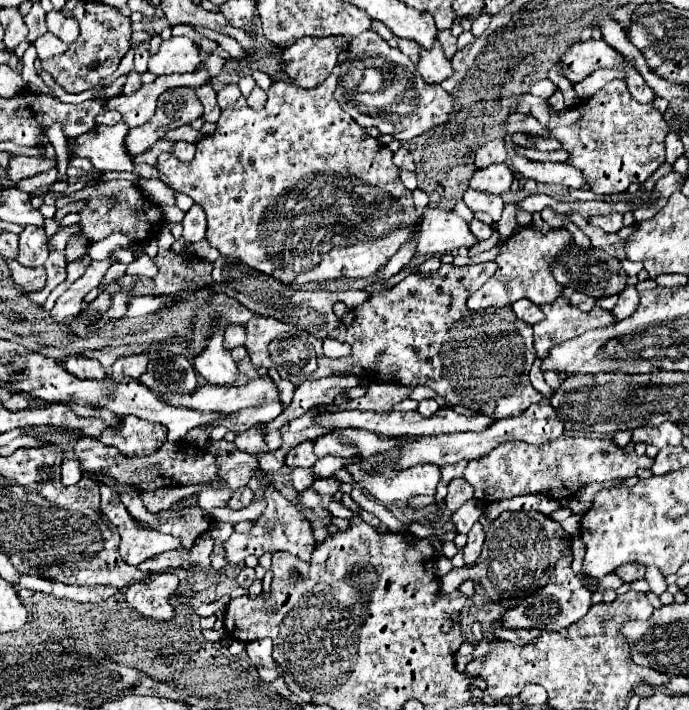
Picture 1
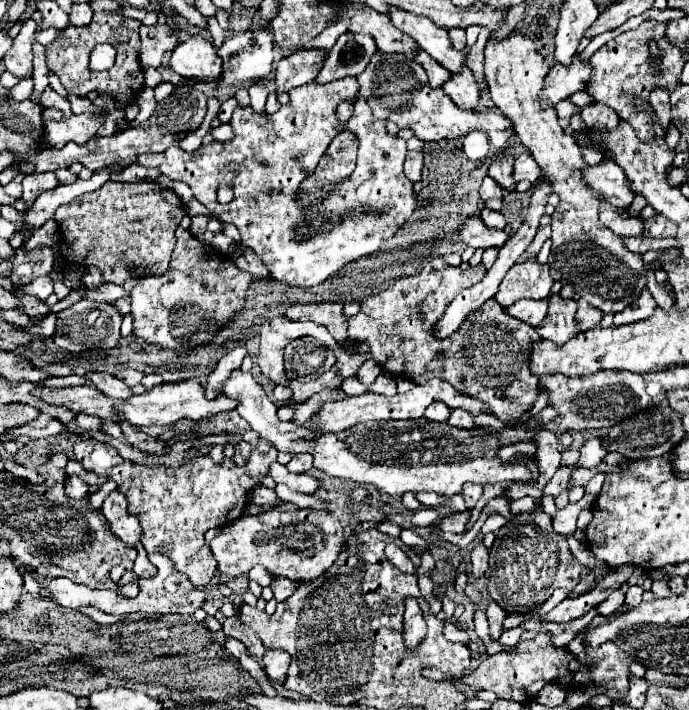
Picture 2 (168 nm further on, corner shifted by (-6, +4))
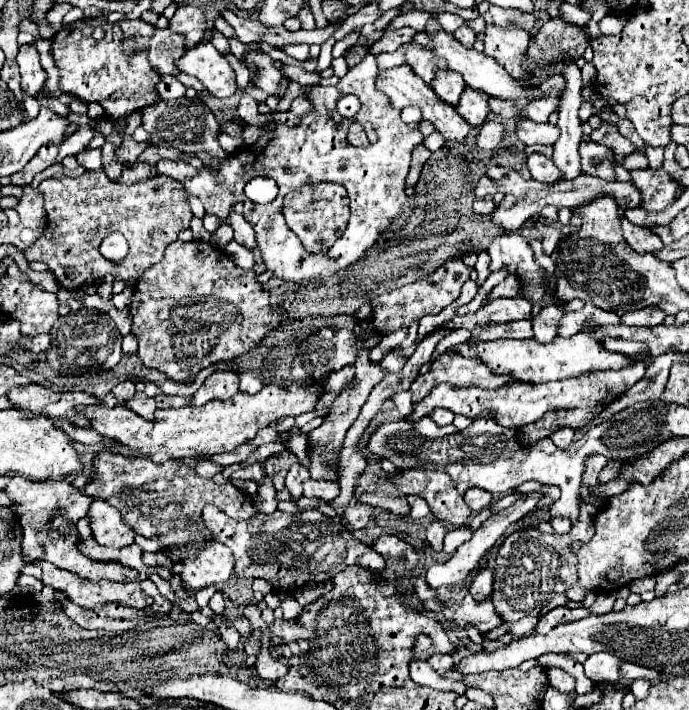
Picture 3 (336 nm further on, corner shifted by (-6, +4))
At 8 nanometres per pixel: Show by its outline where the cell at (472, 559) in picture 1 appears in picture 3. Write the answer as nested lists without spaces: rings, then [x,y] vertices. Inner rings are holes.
[[[481,569],[481,571],[475,575],[475,579],[473,579],[471,587],[469,587],[469,593],[473,595],[473,599],[475,599],[477,603],[485,601],[485,599],[491,595],[491,591],[493,591],[493,587],[491,587],[491,575],[493,575],[491,569]]]

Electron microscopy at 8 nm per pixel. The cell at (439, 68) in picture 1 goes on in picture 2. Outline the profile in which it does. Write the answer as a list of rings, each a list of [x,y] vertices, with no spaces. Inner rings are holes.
[[[469,67],[461,75],[453,75],[443,83],[443,91],[463,109],[475,109],[479,99],[479,87]]]

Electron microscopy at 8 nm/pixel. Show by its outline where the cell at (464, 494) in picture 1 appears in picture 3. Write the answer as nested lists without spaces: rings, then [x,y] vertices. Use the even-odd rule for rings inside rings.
[[[469,489],[469,491],[465,493],[465,503],[473,509],[473,513],[479,513],[481,509],[491,507],[493,495],[489,495],[489,493],[483,489]]]

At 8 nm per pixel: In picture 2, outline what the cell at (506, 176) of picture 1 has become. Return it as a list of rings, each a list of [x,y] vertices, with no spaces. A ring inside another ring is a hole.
[[[523,153],[515,159],[515,167],[513,167],[513,179],[515,181],[527,179],[527,181],[535,183],[539,177],[541,177],[541,169],[529,153]]]

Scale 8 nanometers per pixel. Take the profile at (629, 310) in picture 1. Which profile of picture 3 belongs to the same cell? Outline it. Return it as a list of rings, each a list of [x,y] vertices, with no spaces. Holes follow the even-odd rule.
[[[645,307],[637,311],[629,311],[623,317],[623,325],[637,325],[637,327],[653,327],[661,325],[665,319],[665,313],[659,307]]]

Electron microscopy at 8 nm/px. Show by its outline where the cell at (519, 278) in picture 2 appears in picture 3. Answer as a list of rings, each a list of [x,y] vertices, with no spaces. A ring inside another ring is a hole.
[[[507,277],[503,283],[491,289],[491,293],[487,295],[487,301],[495,301],[499,297],[517,297],[517,293],[519,293],[519,281],[515,277]]]

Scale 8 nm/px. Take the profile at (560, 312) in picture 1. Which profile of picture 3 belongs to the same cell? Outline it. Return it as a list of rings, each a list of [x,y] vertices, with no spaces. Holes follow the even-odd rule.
[[[545,307],[539,311],[539,315],[535,315],[531,319],[533,323],[533,337],[539,341],[539,343],[549,343],[553,341],[557,335],[555,335],[555,329],[557,329],[557,323],[561,319],[561,311],[559,307]]]

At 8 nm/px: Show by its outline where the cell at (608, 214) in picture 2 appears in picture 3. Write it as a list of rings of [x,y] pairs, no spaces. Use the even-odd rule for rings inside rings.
[[[625,217],[621,219],[621,227],[623,227],[623,237],[629,243],[629,247],[633,247],[633,251],[637,253],[655,253],[659,249],[663,249],[661,239],[645,227],[637,227],[633,223],[629,223]]]

